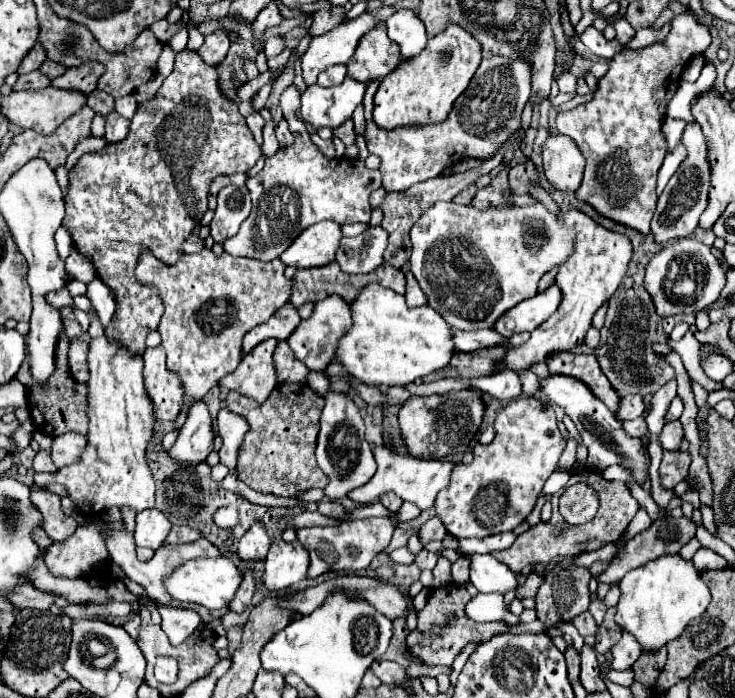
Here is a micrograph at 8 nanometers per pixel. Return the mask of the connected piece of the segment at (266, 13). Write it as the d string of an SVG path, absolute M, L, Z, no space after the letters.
M272 1L264 11L260 11L260 15L256 17L256 21L252 23L252 29L254 29L254 41L256 41L256 45L260 47L260 41L262 41L262 31L266 29L266 27L270 27L270 25L280 25L284 21L284 17L282 17L282 13L280 13L280 9L278 9L278 5L276 5L276 1Z

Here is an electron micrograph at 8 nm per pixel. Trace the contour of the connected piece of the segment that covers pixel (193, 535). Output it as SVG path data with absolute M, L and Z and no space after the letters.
M174 525L172 531L170 531L170 535L166 537L166 543L192 543L192 541L196 541L200 537L202 537L202 533L198 529Z

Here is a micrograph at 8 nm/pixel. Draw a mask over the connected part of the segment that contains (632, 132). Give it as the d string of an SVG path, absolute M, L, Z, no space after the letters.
M692 11L680 13L670 23L670 33L662 43L642 47L642 49L624 49L608 61L608 71L598 79L598 87L592 91L592 99L584 105L578 105L570 111L558 113L556 129L562 135L568 135L576 141L580 153L586 159L584 179L576 191L578 199L590 203L602 215L620 221L640 233L650 233L650 219L656 209L656 175L666 157L666 141L662 135L662 117L666 103L678 89L678 79L690 61L692 55L704 53L710 45L710 29L698 21Z

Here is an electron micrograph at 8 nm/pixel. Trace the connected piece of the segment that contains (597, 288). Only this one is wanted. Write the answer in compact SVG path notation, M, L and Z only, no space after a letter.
M570 209L568 213L564 213L562 223L566 223L566 227L570 227L576 233L574 251L572 251L570 259L566 259L566 263L562 263L562 267L558 269L558 275L556 275L556 283L562 289L562 303L550 319L546 319L540 327L536 327L532 331L530 339L524 345L520 345L516 349L512 347L508 351L504 363L512 371L528 369L532 363L544 361L544 357L550 353L574 349L574 345L580 343L584 339L586 331L590 329L594 313L618 289L622 277L626 275L628 263L632 259L634 251L632 251L630 239L626 235L618 235L618 233L598 225L584 211Z

